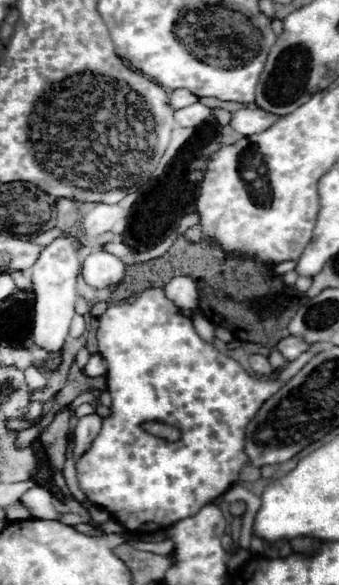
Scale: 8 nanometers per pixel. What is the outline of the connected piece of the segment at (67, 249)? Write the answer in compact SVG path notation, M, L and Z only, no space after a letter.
M58 237L46 245L32 267L32 291L34 291L34 343L48 353L46 363L56 369L60 361L60 349L68 337L68 327L74 317L76 283L80 275L78 249L70 237Z

